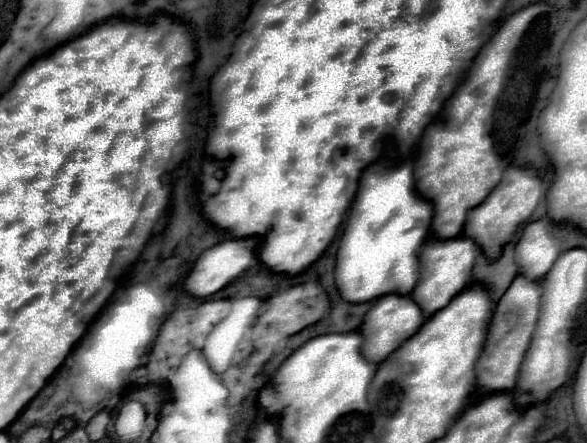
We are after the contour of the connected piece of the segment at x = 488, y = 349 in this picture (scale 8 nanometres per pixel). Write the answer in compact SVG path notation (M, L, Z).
M515 277L507 293L497 303L485 349L477 361L477 393L473 395L473 401L487 393L499 393L499 391L511 391L515 387L515 379L519 373L519 365L525 357L525 351L529 347L527 341L531 341L535 321L539 315L539 297L541 297L541 283L525 281L523 277Z

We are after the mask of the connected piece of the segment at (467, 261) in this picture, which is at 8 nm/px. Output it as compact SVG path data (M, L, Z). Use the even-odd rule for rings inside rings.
M455 237L449 241L429 239L425 243L423 255L419 255L421 279L417 281L417 285L411 293L411 299L421 307L423 317L431 317L433 313L437 313L437 309L443 309L445 305L449 305L449 301L457 293L461 293L461 289L467 287L477 253L479 253L479 247L467 237Z

